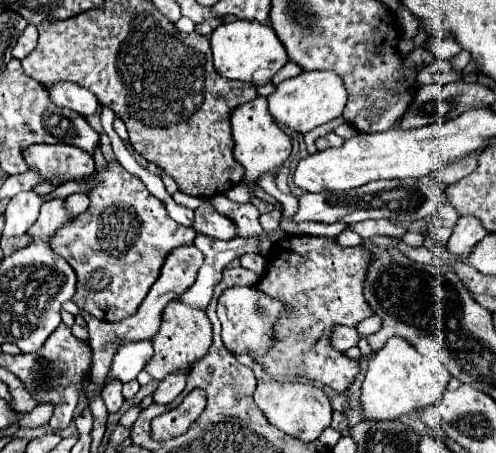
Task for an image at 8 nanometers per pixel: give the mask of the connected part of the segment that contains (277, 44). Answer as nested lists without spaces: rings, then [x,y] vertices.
[[[234,20],[218,26],[210,36],[210,46],[214,54],[214,68],[220,76],[228,80],[242,80],[256,86],[268,84],[274,74],[288,62],[288,54],[282,42],[276,38],[268,24],[258,24],[250,20]]]

